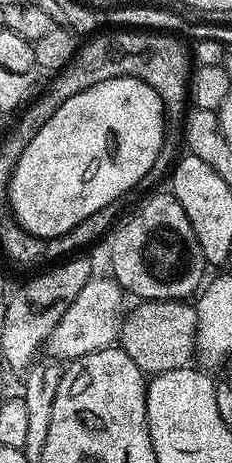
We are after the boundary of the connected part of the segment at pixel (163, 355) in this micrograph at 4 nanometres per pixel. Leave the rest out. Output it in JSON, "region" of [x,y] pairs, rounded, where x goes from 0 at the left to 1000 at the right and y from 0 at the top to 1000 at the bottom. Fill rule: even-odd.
{"region":[[[625,648],[586,659],[569,674],[560,667],[534,680],[530,698],[513,702],[509,741],[530,760],[556,765],[638,814],[810,793],[845,767],[849,678],[836,654],[806,648]]]}

